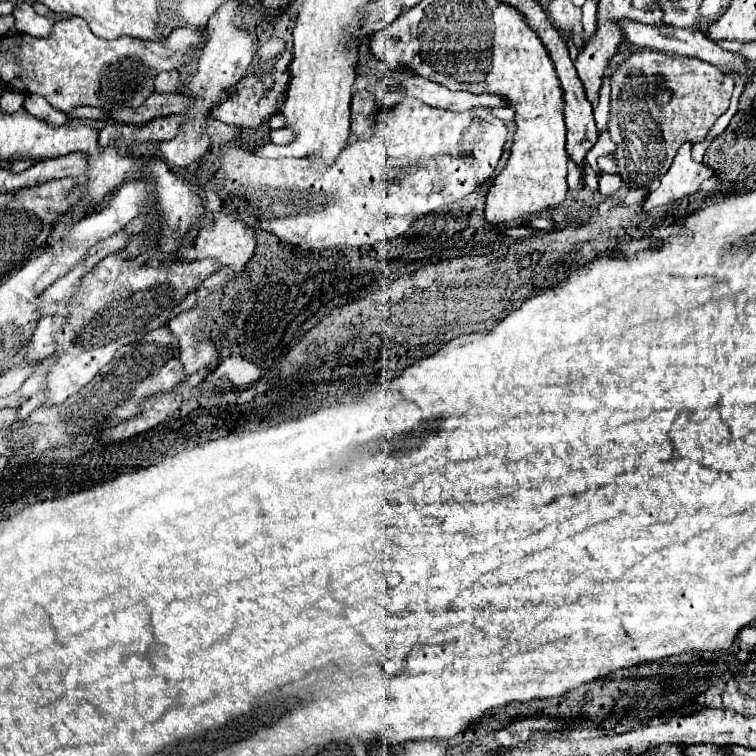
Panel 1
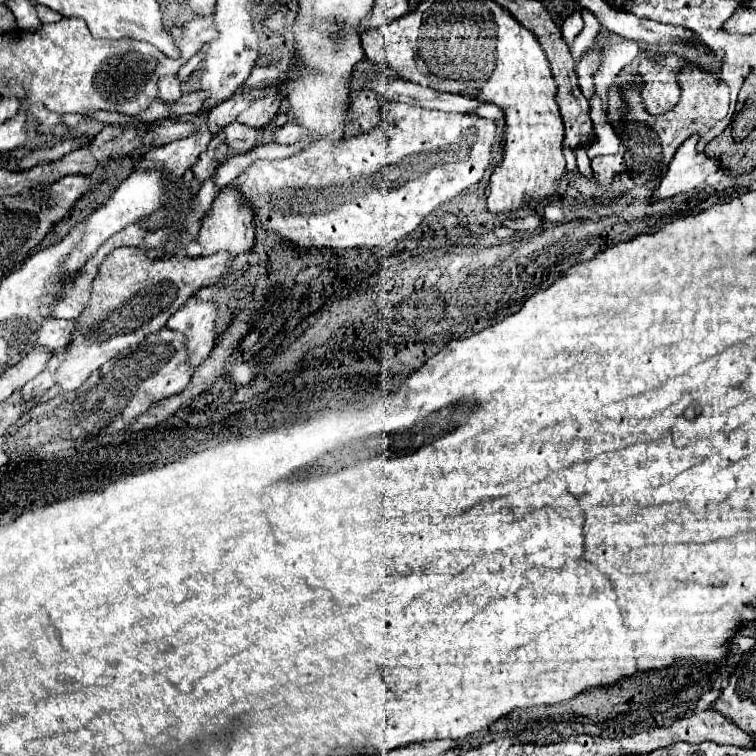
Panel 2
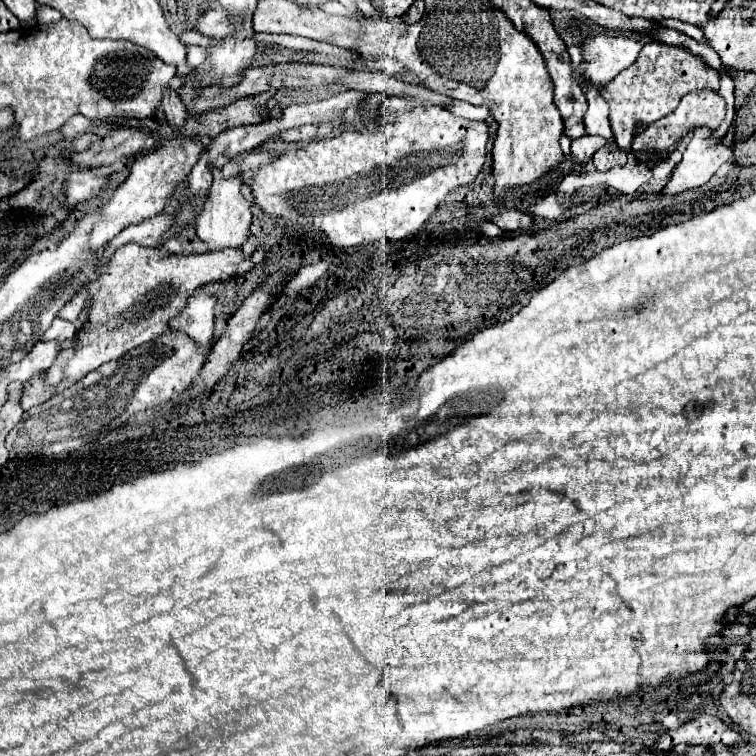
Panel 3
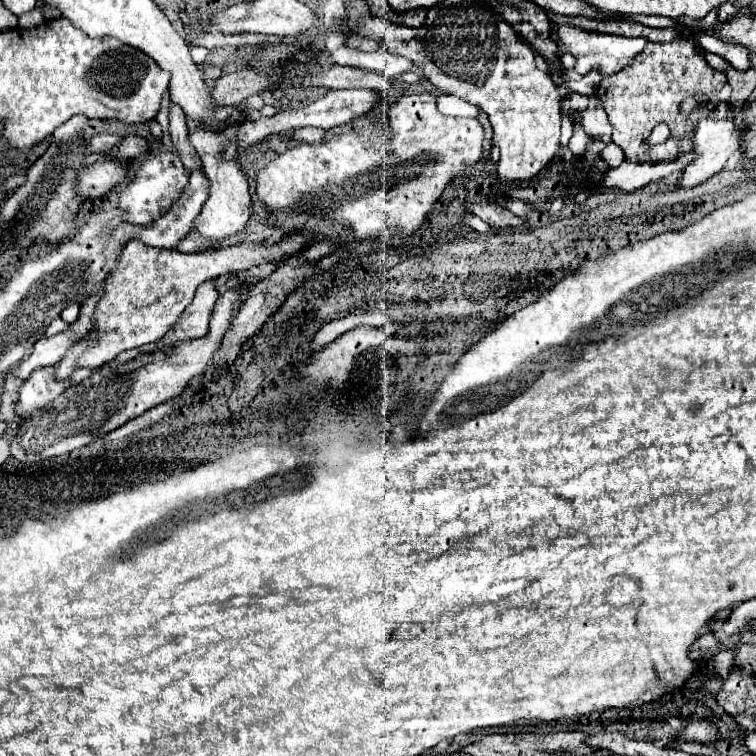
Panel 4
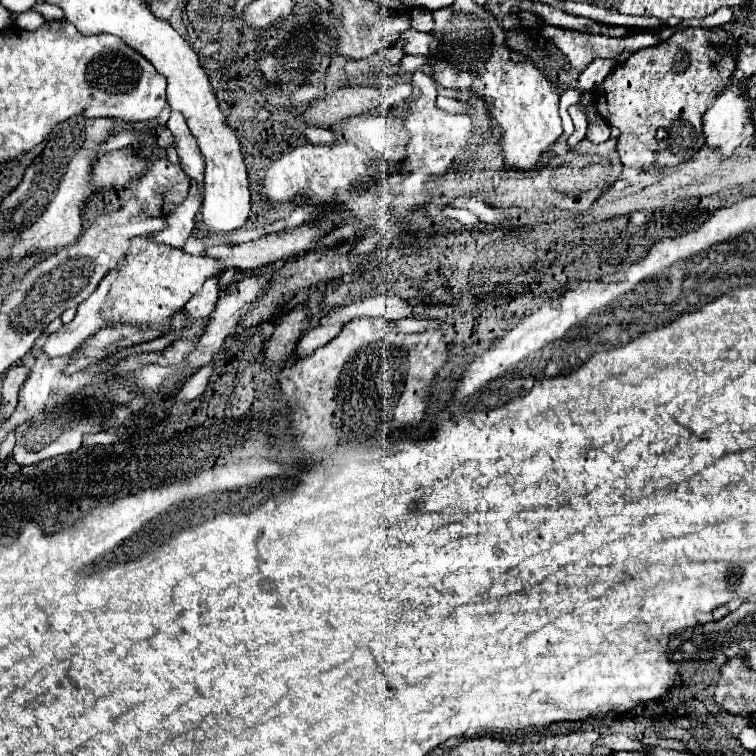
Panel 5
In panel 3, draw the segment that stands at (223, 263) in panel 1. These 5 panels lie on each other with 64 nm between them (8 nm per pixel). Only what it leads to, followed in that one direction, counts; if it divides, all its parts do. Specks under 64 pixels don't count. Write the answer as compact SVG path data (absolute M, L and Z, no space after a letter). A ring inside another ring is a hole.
M220 168L212 170L214 184L210 188L210 198L204 204L204 210L196 218L196 232L202 242L208 244L208 250L222 250L222 248L242 248L242 244L250 236L250 224L252 224L252 202L244 198L242 194L242 182L236 178L222 178Z

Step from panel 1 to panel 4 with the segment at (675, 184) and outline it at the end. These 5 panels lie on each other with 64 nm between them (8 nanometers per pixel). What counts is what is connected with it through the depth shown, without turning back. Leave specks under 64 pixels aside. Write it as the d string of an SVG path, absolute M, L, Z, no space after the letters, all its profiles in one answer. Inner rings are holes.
M718 102L718 118L706 118L706 122L698 122L696 126L696 134L694 134L694 148L692 148L692 160L688 162L688 166L684 168L682 178L678 180L676 188L694 188L702 182L706 182L708 178L712 178L716 172L720 172L726 164L726 160L740 148L740 140L742 140L742 130L736 132L734 122L726 120L726 102Z

